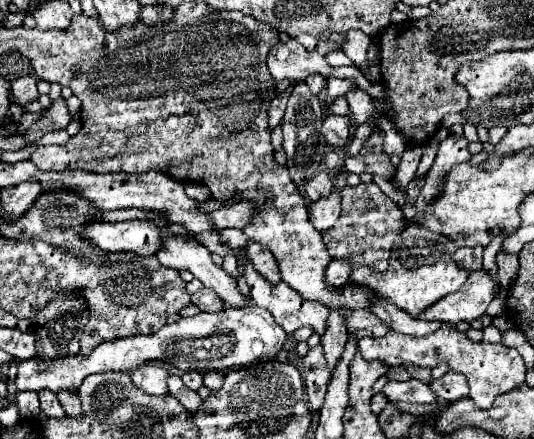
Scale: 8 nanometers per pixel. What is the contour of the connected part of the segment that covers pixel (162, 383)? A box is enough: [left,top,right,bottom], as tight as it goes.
[130,365,168,395]

